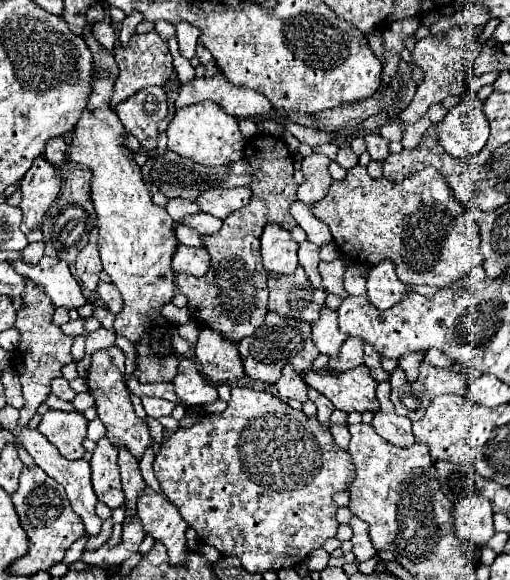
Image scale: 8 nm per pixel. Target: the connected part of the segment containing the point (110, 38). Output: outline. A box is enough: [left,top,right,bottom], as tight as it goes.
[92,22,116,50]

